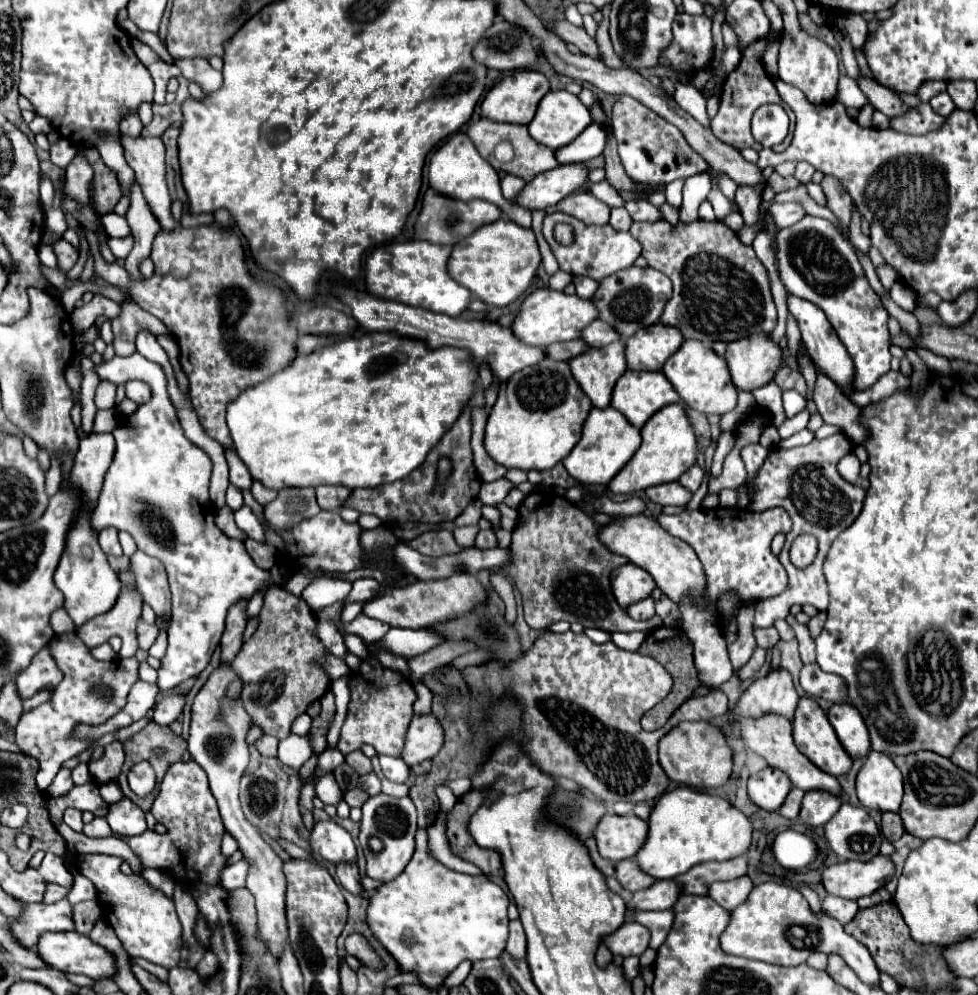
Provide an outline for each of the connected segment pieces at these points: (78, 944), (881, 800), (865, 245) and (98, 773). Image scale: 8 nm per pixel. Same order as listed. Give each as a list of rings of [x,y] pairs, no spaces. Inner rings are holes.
[[[75,930],[71,932],[47,932],[39,938],[37,942],[37,952],[39,956],[55,970],[61,970],[65,974],[93,974],[89,978],[113,978],[115,976],[115,960],[111,958],[111,954],[107,954],[107,950],[101,950],[99,944],[91,942],[89,936],[83,936]]]
[[[871,752],[857,774],[859,802],[869,810],[897,812],[903,798],[903,776],[883,752]]]
[[[853,204],[853,214],[851,214],[851,234],[849,234],[849,240],[851,240],[861,252],[867,254],[867,250],[869,250],[869,246],[871,246],[871,240],[869,240],[869,236],[865,236],[865,234],[861,232],[861,214],[857,212],[857,206],[855,206],[855,204]]]
[[[111,742],[105,746],[105,752],[99,760],[89,764],[91,776],[95,782],[109,782],[121,774],[123,768],[123,746],[119,742]]]

